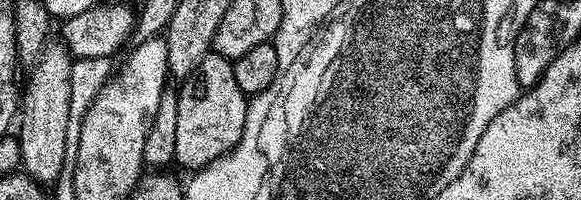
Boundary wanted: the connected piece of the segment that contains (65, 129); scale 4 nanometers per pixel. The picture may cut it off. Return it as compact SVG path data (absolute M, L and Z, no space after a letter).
M52 41L44 46L38 62L30 67L27 87L21 90L21 121L17 137L21 144L22 169L40 184L54 184L61 176L61 164L65 164L65 136L69 136L69 80L71 79L71 51L62 41Z

